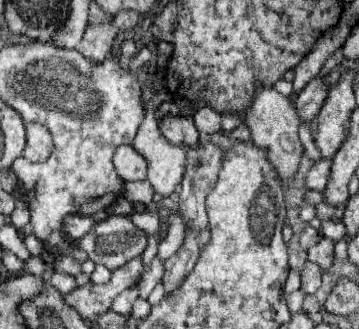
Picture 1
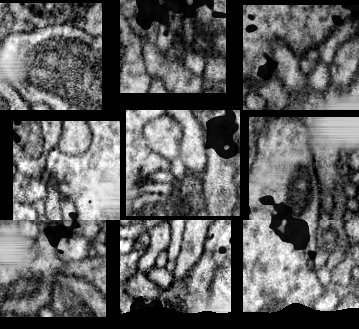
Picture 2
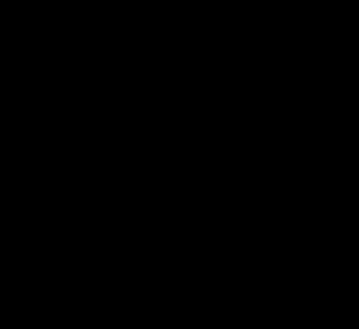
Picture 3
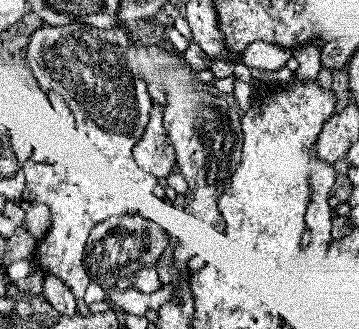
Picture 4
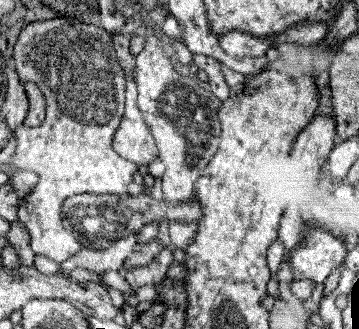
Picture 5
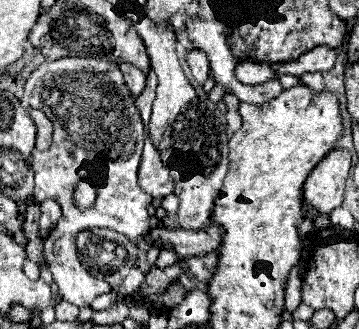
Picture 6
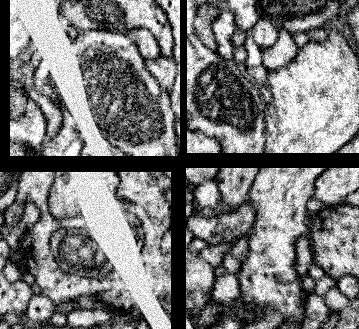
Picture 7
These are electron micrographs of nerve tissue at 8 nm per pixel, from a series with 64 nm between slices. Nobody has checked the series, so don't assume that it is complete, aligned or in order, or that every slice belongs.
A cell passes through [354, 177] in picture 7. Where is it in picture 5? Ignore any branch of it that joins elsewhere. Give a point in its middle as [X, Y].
[307, 155]

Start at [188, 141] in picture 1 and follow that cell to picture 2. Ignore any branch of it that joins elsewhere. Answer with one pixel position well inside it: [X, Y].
[179, 81]

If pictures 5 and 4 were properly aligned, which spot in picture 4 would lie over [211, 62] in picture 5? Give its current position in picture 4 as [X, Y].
[235, 69]

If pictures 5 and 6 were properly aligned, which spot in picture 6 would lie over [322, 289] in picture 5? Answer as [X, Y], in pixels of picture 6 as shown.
[342, 319]

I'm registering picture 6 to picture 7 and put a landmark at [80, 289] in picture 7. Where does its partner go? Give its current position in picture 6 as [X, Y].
[100, 290]

